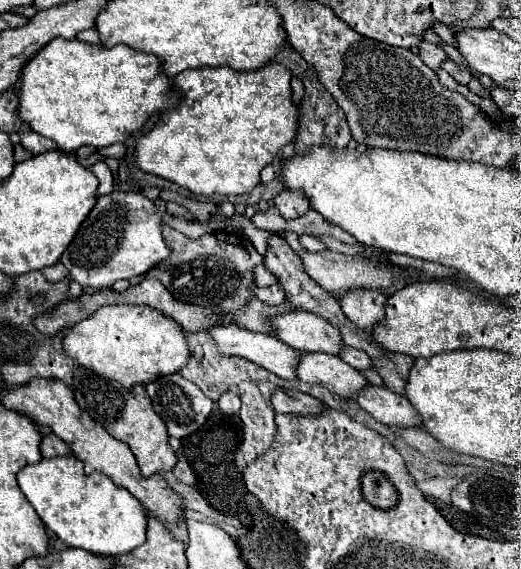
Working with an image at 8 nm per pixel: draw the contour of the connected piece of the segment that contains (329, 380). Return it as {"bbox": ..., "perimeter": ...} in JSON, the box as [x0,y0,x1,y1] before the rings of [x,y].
{"bbox":[297,352,371,400],"perimeter":[[[305,352],[301,356],[297,374],[299,380],[309,384],[319,384],[329,392],[347,400],[355,400],[355,396],[363,392],[363,388],[371,386],[363,376],[363,372],[351,368],[339,356],[335,358],[323,352],[309,352],[309,354]]]}

